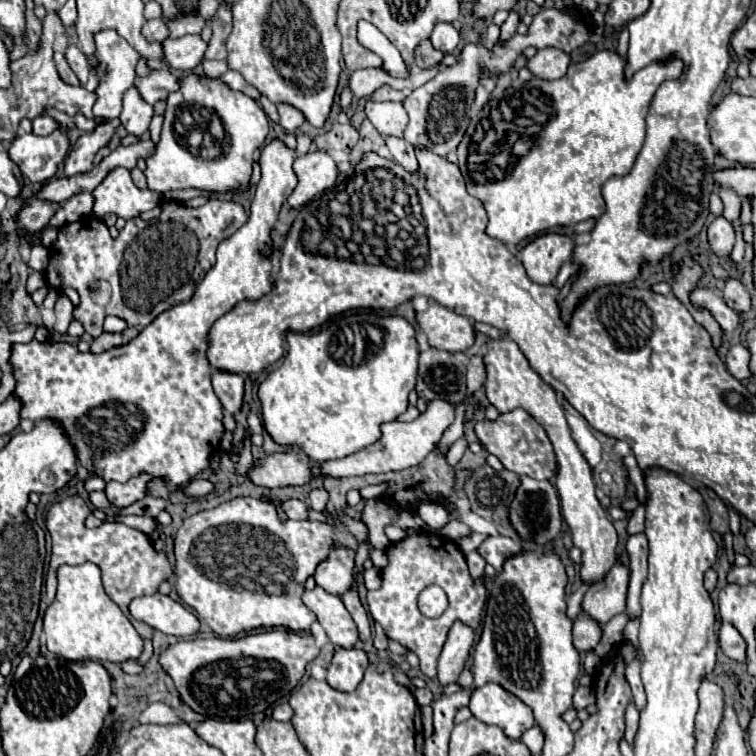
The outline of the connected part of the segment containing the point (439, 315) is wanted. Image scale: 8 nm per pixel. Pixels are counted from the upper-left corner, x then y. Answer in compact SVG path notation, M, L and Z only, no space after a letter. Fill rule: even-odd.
M432 303L426 311L416 313L416 321L434 349L456 353L474 345L472 321L440 303Z

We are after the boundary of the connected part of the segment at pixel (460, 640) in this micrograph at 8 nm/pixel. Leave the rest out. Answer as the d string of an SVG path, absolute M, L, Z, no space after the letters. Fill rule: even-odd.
M456 621L448 633L448 639L444 643L444 649L438 661L438 679L442 685L458 681L472 643L474 643L474 629L468 627L466 623Z

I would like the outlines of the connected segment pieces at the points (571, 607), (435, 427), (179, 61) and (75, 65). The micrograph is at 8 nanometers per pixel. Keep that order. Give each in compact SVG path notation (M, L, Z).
M584 583L584 585L582 585L578 591L574 591L574 593L568 597L568 611L566 611L568 619L576 621L576 617L580 615L580 601L582 601L584 593L588 591L588 587L590 587L590 583Z
M434 399L432 403L428 403L426 411L416 417L410 423L404 421L390 421L382 425L382 437L360 449L358 453L352 453L348 457L336 459L336 461L326 461L322 463L322 471L324 475L332 475L332 477L350 477L350 475L366 475L366 473L388 473L388 471L404 471L410 467L420 465L438 445L442 433L454 423L454 411L456 405L444 399Z
M184 35L180 39L164 39L162 47L170 67L192 71L198 63L202 63L208 43L200 35Z
M70 45L66 49L66 61L68 61L70 69L76 73L76 77L80 79L80 85L86 85L88 75L90 75L90 65L86 61L86 55L76 45Z

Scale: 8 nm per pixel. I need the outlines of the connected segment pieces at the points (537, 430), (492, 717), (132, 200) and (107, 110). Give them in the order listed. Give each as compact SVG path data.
M516 407L508 413L500 413L498 419L490 421L490 419L482 419L474 425L474 433L478 437L478 441L482 443L482 447L496 455L500 459L500 463L516 473L516 475L528 475L532 479L548 479L554 481L556 477L556 455L552 449L552 443L544 431L544 427L532 417L528 415L528 411L524 411L522 407Z
M486 683L472 691L470 711L486 725L498 725L510 739L520 739L522 731L532 727L534 715L516 695L498 683Z
M124 167L112 169L100 187L92 191L94 197L94 215L104 217L106 213L116 213L124 219L134 219L142 211L154 209L162 203L162 195L156 191L140 191L132 179L130 171Z
M98 31L94 35L96 43L96 61L100 63L100 83L96 89L96 103L94 103L94 117L96 119L114 119L122 111L122 95L126 89L134 85L134 69L138 63L138 51L116 31Z

